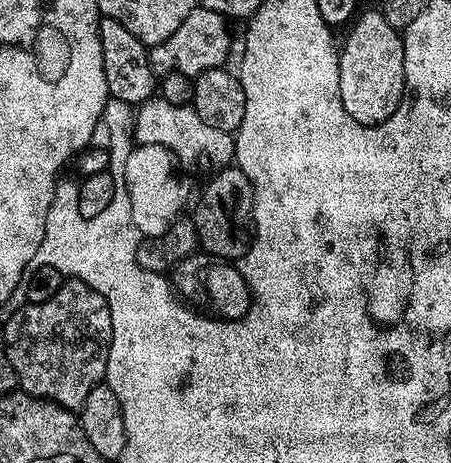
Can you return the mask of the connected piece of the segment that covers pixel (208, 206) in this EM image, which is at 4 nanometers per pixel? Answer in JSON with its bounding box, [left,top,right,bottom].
[193,164,253,260]

